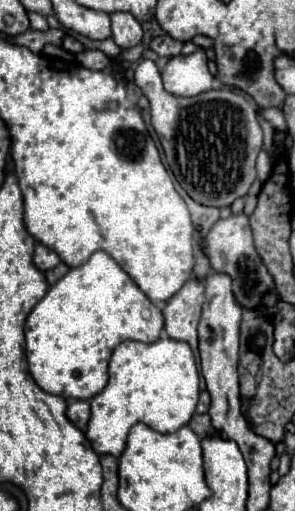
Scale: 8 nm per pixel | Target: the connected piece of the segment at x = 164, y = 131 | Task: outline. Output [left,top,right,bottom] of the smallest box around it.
[134,59,262,207]

